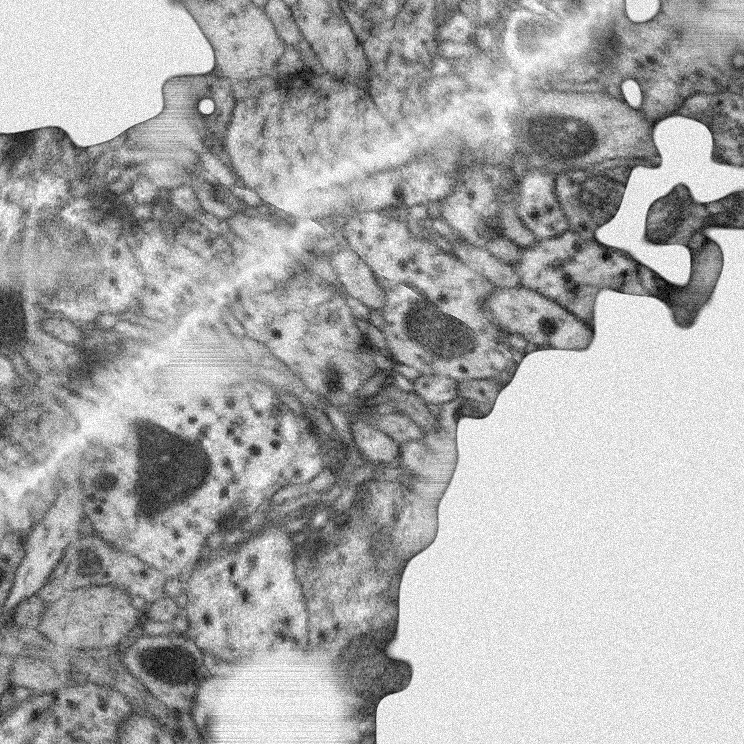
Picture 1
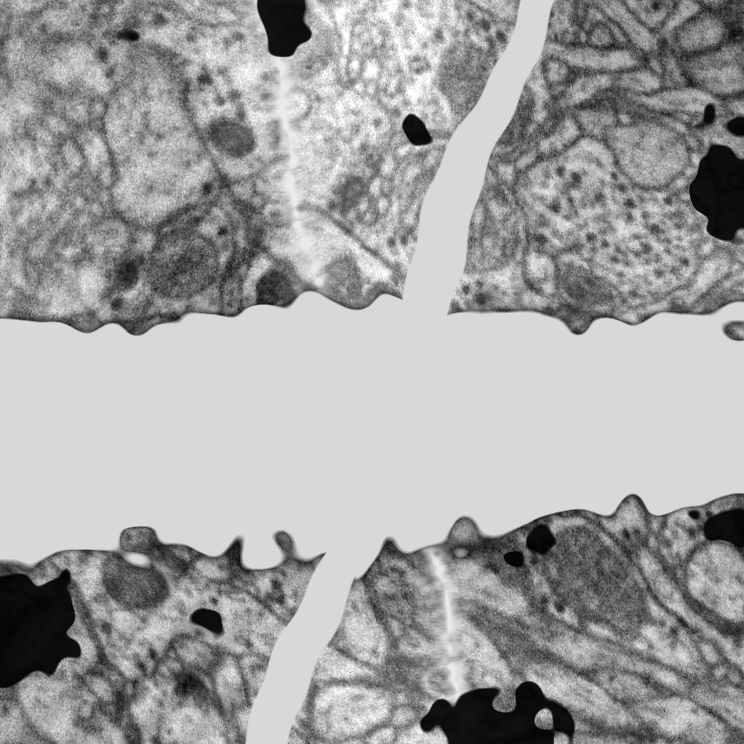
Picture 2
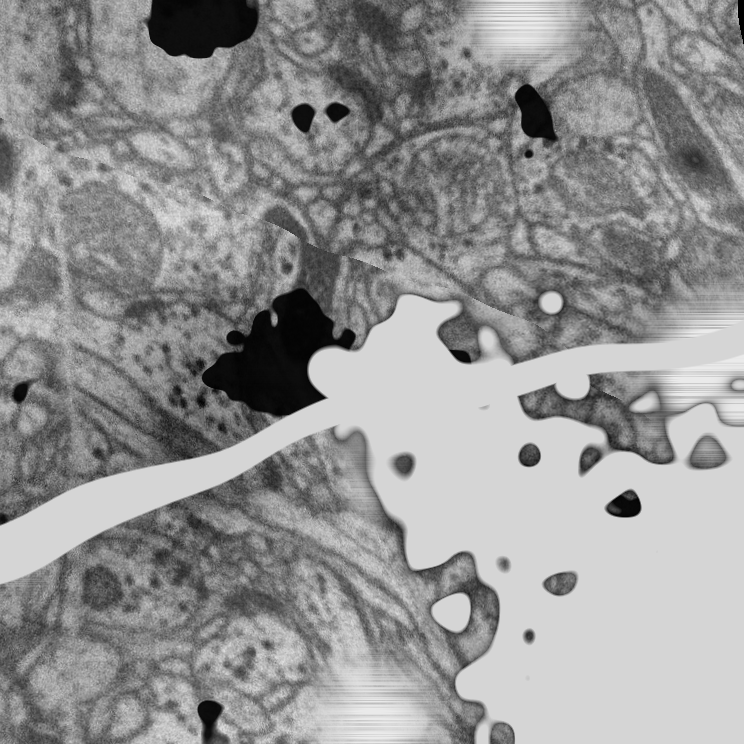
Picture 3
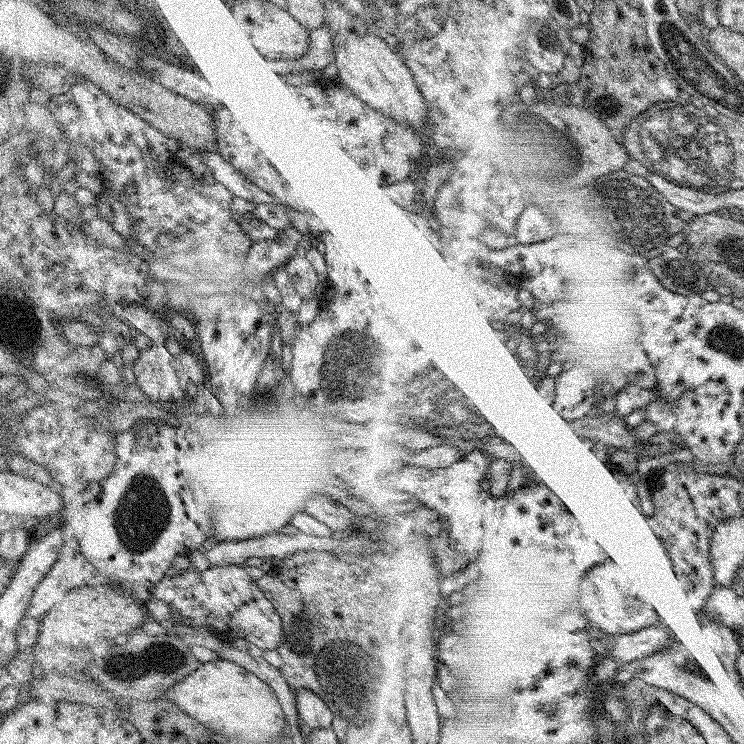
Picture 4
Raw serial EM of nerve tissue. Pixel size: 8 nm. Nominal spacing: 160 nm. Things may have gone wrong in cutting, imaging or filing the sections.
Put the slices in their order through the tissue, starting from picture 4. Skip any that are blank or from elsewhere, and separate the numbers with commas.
4, 1, 3, 2

